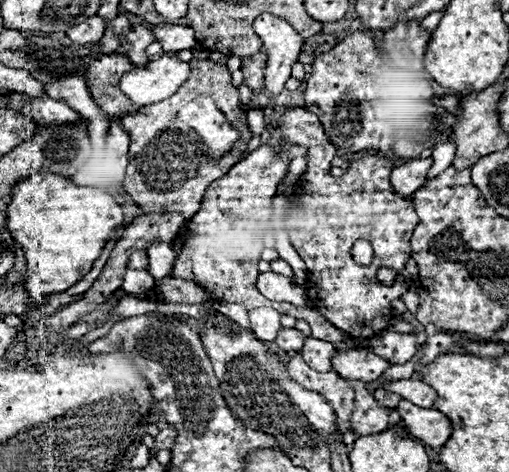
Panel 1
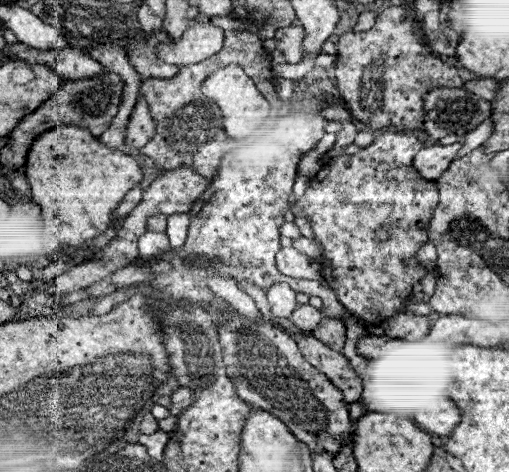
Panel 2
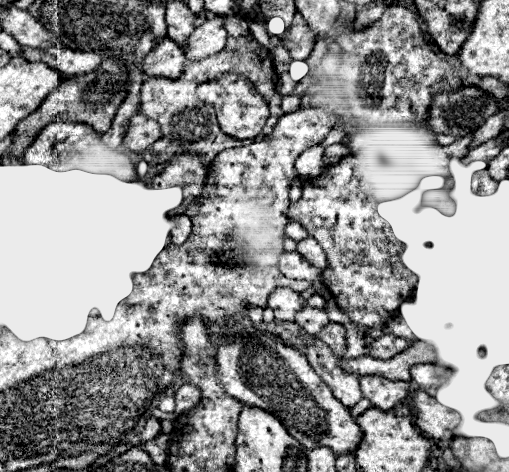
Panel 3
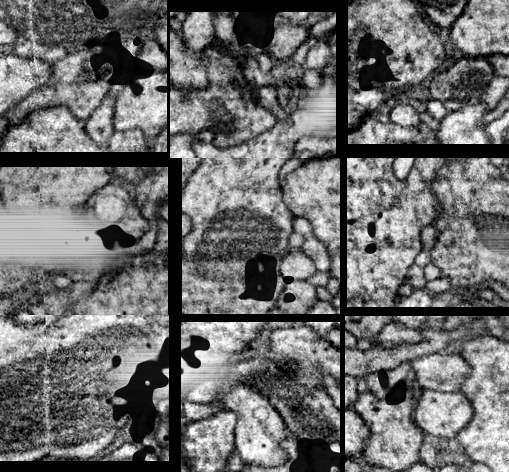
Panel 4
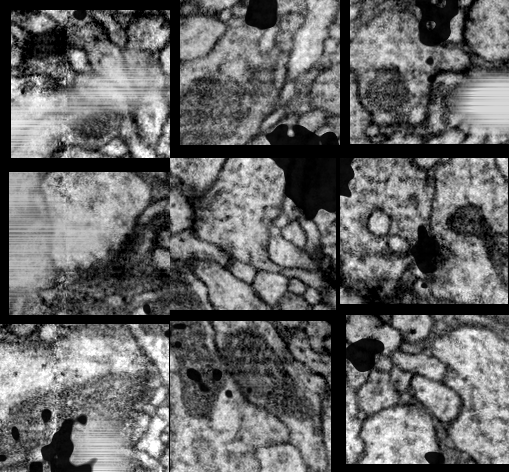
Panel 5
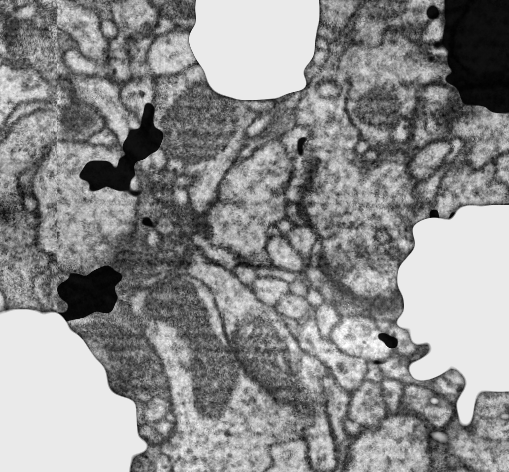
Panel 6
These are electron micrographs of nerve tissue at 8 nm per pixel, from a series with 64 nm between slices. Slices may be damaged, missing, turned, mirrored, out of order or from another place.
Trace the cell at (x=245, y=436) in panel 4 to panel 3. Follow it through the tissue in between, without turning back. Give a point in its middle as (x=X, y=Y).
(x=263, y=447)

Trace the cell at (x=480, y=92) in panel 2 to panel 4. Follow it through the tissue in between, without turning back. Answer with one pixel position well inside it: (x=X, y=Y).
(x=504, y=66)

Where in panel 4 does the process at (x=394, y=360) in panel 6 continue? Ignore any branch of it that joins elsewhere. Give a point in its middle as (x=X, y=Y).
(x=441, y=372)

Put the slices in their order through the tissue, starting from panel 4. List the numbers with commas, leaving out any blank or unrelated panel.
4, 3, 2, 1, 5, 6

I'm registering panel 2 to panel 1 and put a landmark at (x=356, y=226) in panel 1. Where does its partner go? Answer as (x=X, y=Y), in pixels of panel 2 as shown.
(x=376, y=206)

